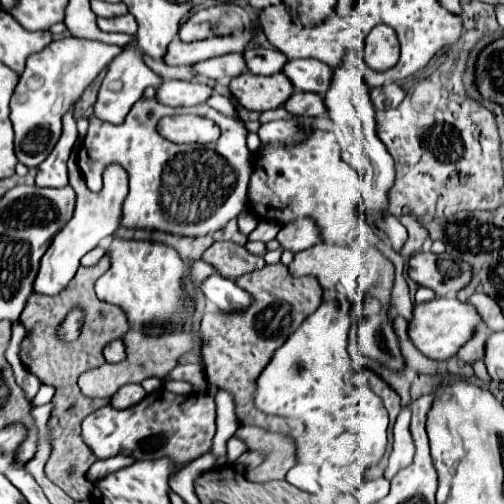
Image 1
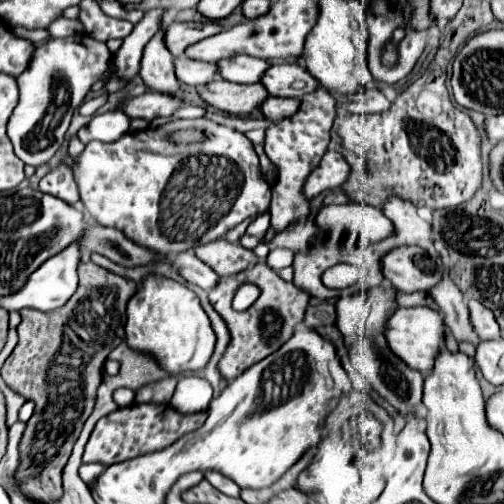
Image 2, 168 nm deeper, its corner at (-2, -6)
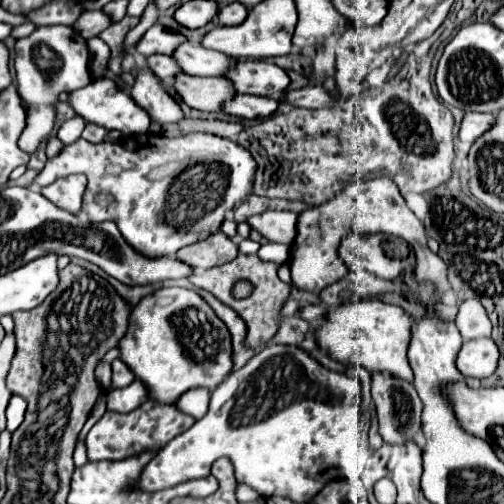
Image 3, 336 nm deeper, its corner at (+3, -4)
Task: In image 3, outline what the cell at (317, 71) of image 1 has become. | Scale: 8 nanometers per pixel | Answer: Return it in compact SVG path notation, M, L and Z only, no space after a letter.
M241 60L227 74L227 78L235 84L237 94L255 94L277 98L289 86L289 76L277 64L265 60Z

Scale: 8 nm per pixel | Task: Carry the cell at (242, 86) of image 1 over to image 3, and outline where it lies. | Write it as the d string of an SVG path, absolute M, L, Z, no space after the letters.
M179 74L175 90L187 106L207 112L219 112L235 96L233 84L227 78L203 78L191 74Z

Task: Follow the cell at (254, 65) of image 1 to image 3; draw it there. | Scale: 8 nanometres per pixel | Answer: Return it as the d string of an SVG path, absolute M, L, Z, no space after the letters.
M183 42L173 58L177 58L181 70L191 76L225 76L233 70L235 62L227 54L219 54L217 50L207 50L191 42Z

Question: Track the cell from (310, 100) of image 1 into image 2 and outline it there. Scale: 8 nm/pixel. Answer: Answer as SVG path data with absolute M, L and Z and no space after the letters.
M270 96L258 110L260 110L260 112L264 114L264 118L268 118L268 120L284 120L284 118L292 116L298 106L300 106L298 100L286 100L286 98L278 100L278 98L272 98L272 96Z

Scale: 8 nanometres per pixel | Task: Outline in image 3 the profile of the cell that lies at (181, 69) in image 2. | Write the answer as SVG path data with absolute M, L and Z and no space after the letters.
M153 54L147 58L147 64L161 80L173 80L177 74L181 74L181 68L173 56Z

